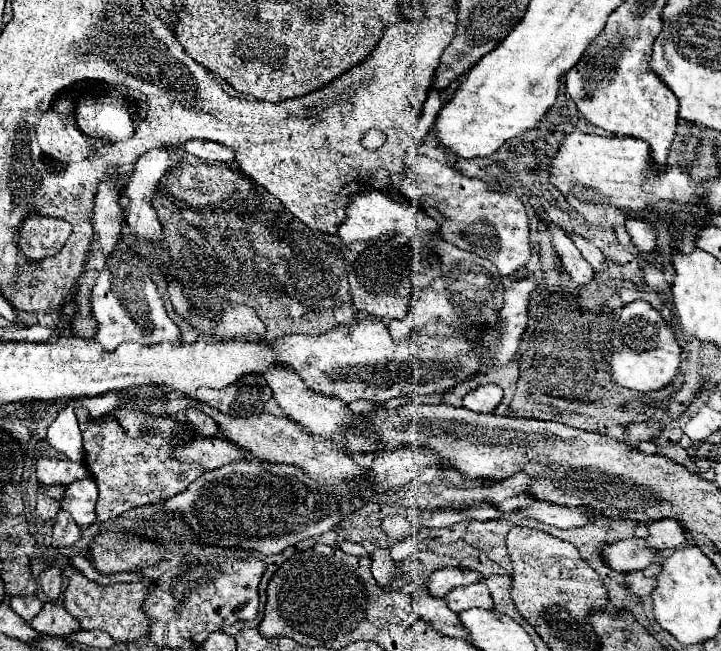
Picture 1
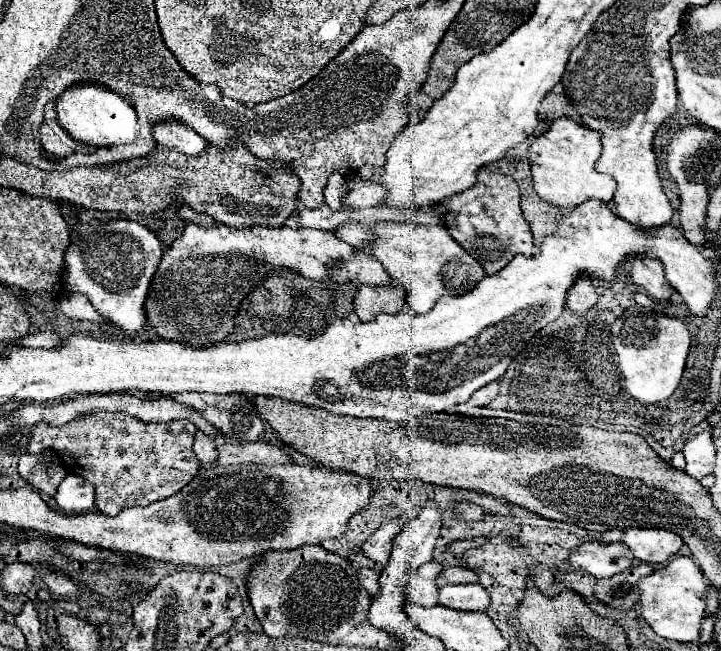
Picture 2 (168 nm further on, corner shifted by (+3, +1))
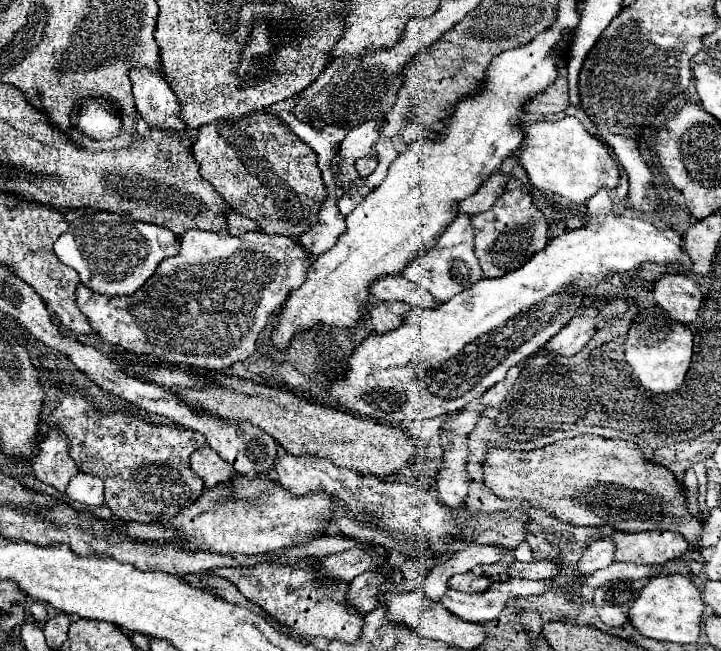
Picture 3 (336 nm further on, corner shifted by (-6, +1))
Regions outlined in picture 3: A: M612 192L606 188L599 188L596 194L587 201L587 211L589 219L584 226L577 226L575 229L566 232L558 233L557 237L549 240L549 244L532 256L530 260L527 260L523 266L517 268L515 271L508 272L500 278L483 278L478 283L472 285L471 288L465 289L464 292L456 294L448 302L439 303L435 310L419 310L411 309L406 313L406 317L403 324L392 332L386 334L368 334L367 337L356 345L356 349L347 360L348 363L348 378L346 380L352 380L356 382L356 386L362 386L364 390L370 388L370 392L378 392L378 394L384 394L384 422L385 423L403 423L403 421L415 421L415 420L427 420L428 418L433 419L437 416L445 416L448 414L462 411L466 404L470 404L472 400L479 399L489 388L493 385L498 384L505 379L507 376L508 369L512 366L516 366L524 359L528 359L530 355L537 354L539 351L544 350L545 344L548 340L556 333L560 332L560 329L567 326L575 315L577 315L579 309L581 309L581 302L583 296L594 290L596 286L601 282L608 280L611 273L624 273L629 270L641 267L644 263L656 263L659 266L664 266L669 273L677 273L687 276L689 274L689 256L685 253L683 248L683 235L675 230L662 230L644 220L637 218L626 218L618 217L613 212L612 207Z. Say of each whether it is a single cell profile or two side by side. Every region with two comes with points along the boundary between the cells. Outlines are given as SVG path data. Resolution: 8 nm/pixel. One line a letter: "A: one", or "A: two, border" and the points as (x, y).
A: one

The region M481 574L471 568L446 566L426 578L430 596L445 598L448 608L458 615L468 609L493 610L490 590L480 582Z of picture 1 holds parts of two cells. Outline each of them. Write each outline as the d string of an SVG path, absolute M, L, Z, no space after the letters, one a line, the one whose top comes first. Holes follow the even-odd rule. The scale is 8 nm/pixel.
M446 566L434 571L429 578L426 578L430 596L445 598L453 588L479 583L481 574L471 568L455 568Z
M482 582L453 588L445 595L445 601L456 615L473 608L493 610L490 590Z

